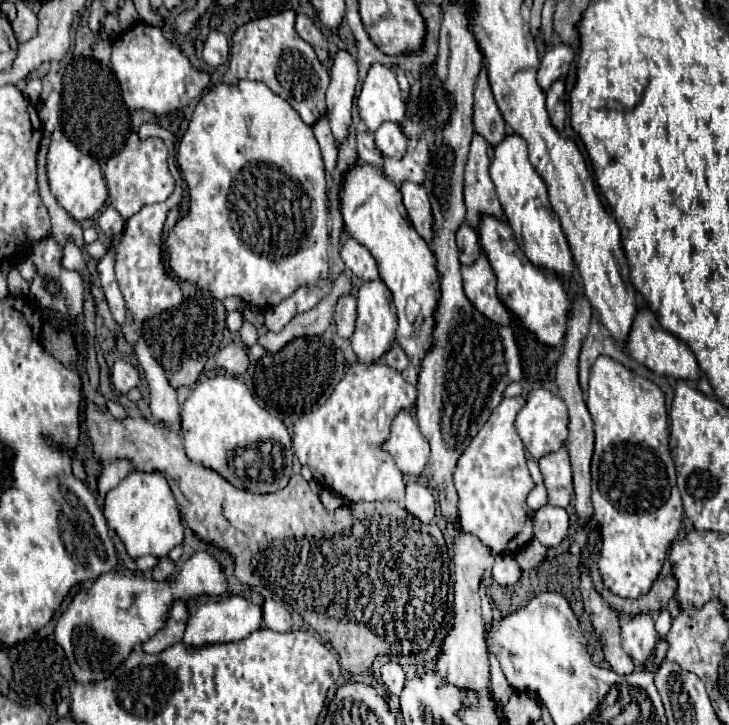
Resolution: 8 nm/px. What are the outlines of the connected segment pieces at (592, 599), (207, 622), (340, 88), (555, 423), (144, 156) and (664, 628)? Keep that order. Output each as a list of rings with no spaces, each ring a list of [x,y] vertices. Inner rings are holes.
[[[583,550],[583,568],[581,568],[581,586],[579,588],[581,588],[581,594],[583,594],[585,612],[589,614],[591,622],[593,622],[595,634],[603,642],[605,660],[611,664],[613,672],[617,672],[617,674],[631,674],[635,670],[635,666],[633,666],[633,660],[621,648],[619,616],[597,594],[597,590],[591,584],[591,576],[589,576],[589,570],[587,570],[587,550]]]
[[[229,596],[219,602],[205,602],[201,604],[189,618],[183,642],[189,646],[203,646],[203,644],[217,644],[217,642],[235,642],[247,638],[251,632],[259,630],[263,622],[263,610],[259,604],[243,598],[243,596]]]
[[[337,50],[331,68],[331,84],[327,88],[327,116],[337,144],[347,138],[355,86],[357,62],[347,50]]]
[[[537,388],[537,390],[531,390],[527,394],[525,404],[523,404],[523,408],[521,408],[521,412],[517,414],[517,420],[515,420],[517,432],[519,432],[525,448],[531,452],[531,456],[535,460],[539,460],[543,454],[553,452],[553,450],[561,448],[565,444],[567,432],[569,432],[567,424],[569,424],[569,418],[567,418],[565,402],[557,396],[553,396],[545,388]]]
[[[135,132],[129,136],[125,148],[113,158],[109,158],[105,180],[109,190],[109,202],[121,212],[125,220],[145,206],[145,192],[147,192],[147,204],[155,204],[155,202],[167,200],[175,188],[173,176],[167,168],[167,148],[163,140],[161,138],[139,140]],[[139,170],[145,170],[145,178],[139,176]]]
[[[663,610],[663,612],[659,612],[659,614],[655,616],[655,630],[657,630],[657,634],[663,638],[663,636],[669,632],[669,628],[671,628],[671,616],[669,616],[667,610]]]

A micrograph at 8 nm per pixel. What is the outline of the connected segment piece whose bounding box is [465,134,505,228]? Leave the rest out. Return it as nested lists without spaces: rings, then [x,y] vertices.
[[[473,134],[471,152],[465,168],[465,206],[467,222],[477,228],[483,214],[493,214],[499,220],[505,220],[501,204],[495,196],[493,182],[489,178],[491,164],[491,146],[481,134]]]

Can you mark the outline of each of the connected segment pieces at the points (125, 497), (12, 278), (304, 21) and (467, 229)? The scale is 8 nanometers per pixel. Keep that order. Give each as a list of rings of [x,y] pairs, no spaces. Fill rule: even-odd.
[[[133,472],[117,488],[105,496],[103,514],[109,528],[117,532],[131,558],[151,554],[163,558],[171,548],[183,542],[185,526],[175,502],[175,496],[161,472]]]
[[[11,270],[9,276],[7,276],[7,284],[9,284],[9,290],[17,296],[27,296],[29,294],[29,282],[19,274],[19,270]]]
[[[299,14],[295,28],[297,28],[297,34],[299,34],[305,42],[309,42],[309,44],[315,48],[319,60],[321,60],[323,64],[327,64],[327,62],[329,62],[329,56],[327,56],[329,42],[327,42],[327,36],[313,24],[313,20],[311,20],[307,14]]]
[[[463,224],[457,230],[457,248],[459,248],[461,264],[473,264],[481,256],[481,246],[479,246],[477,232],[469,224]]]

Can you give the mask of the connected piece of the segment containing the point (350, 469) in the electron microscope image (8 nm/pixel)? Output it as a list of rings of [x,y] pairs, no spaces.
[[[351,364],[327,402],[295,422],[295,454],[303,466],[309,466],[315,482],[349,502],[403,502],[403,474],[389,452],[381,450],[381,444],[389,436],[389,426],[401,408],[409,412],[415,408],[415,386],[411,386],[401,372],[387,364]]]

